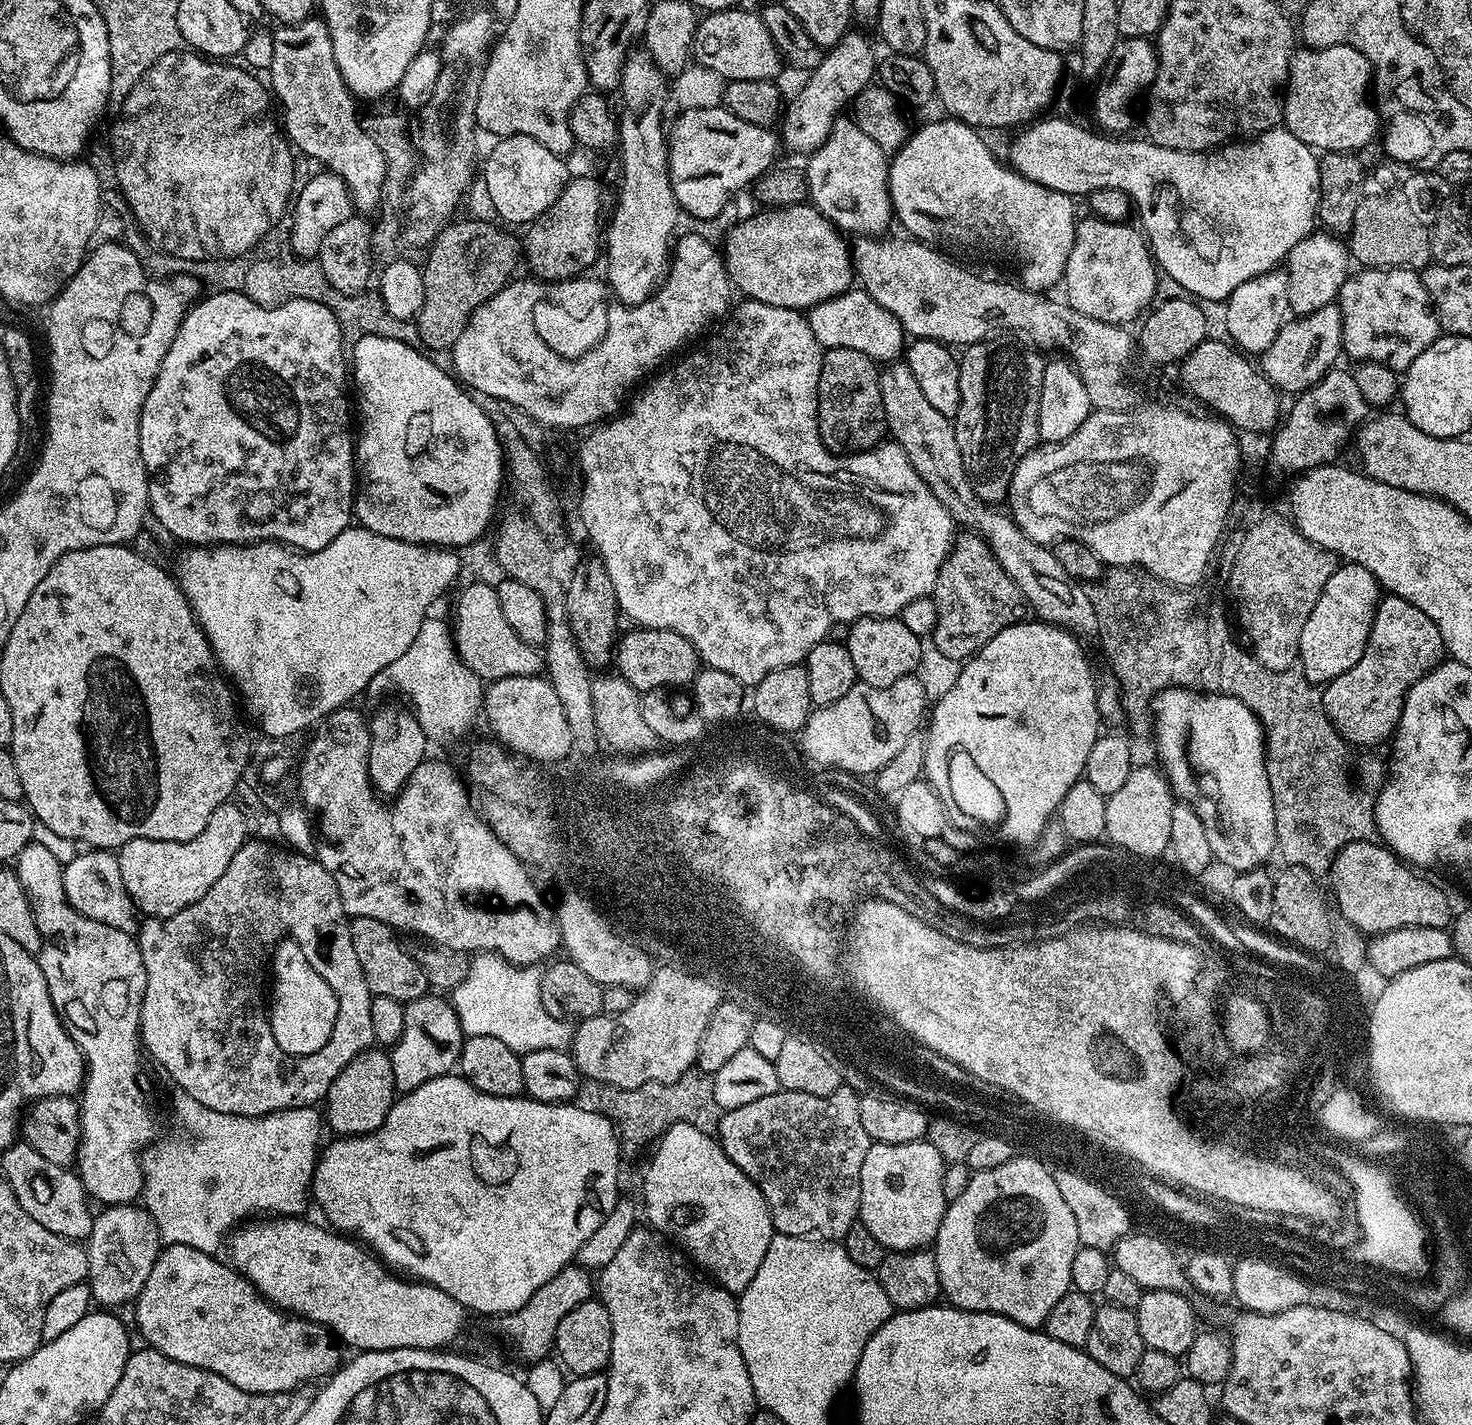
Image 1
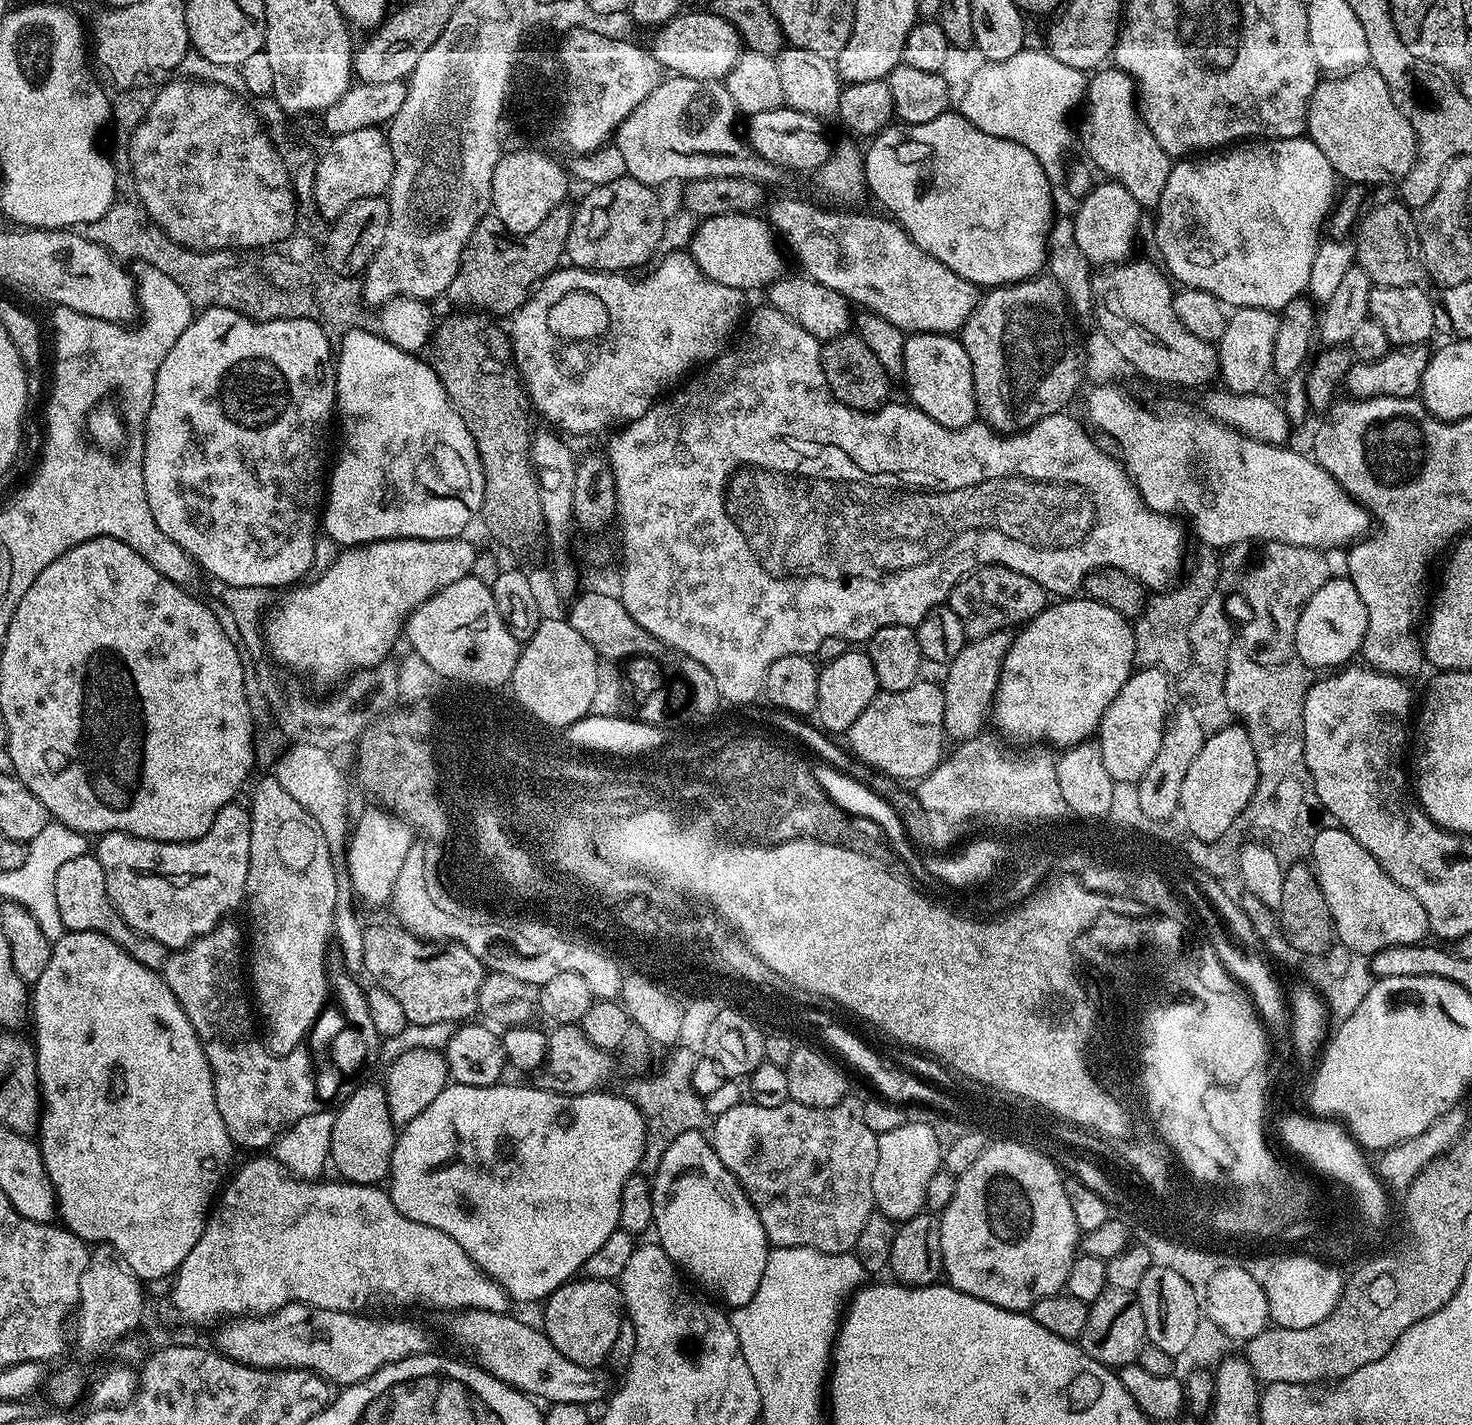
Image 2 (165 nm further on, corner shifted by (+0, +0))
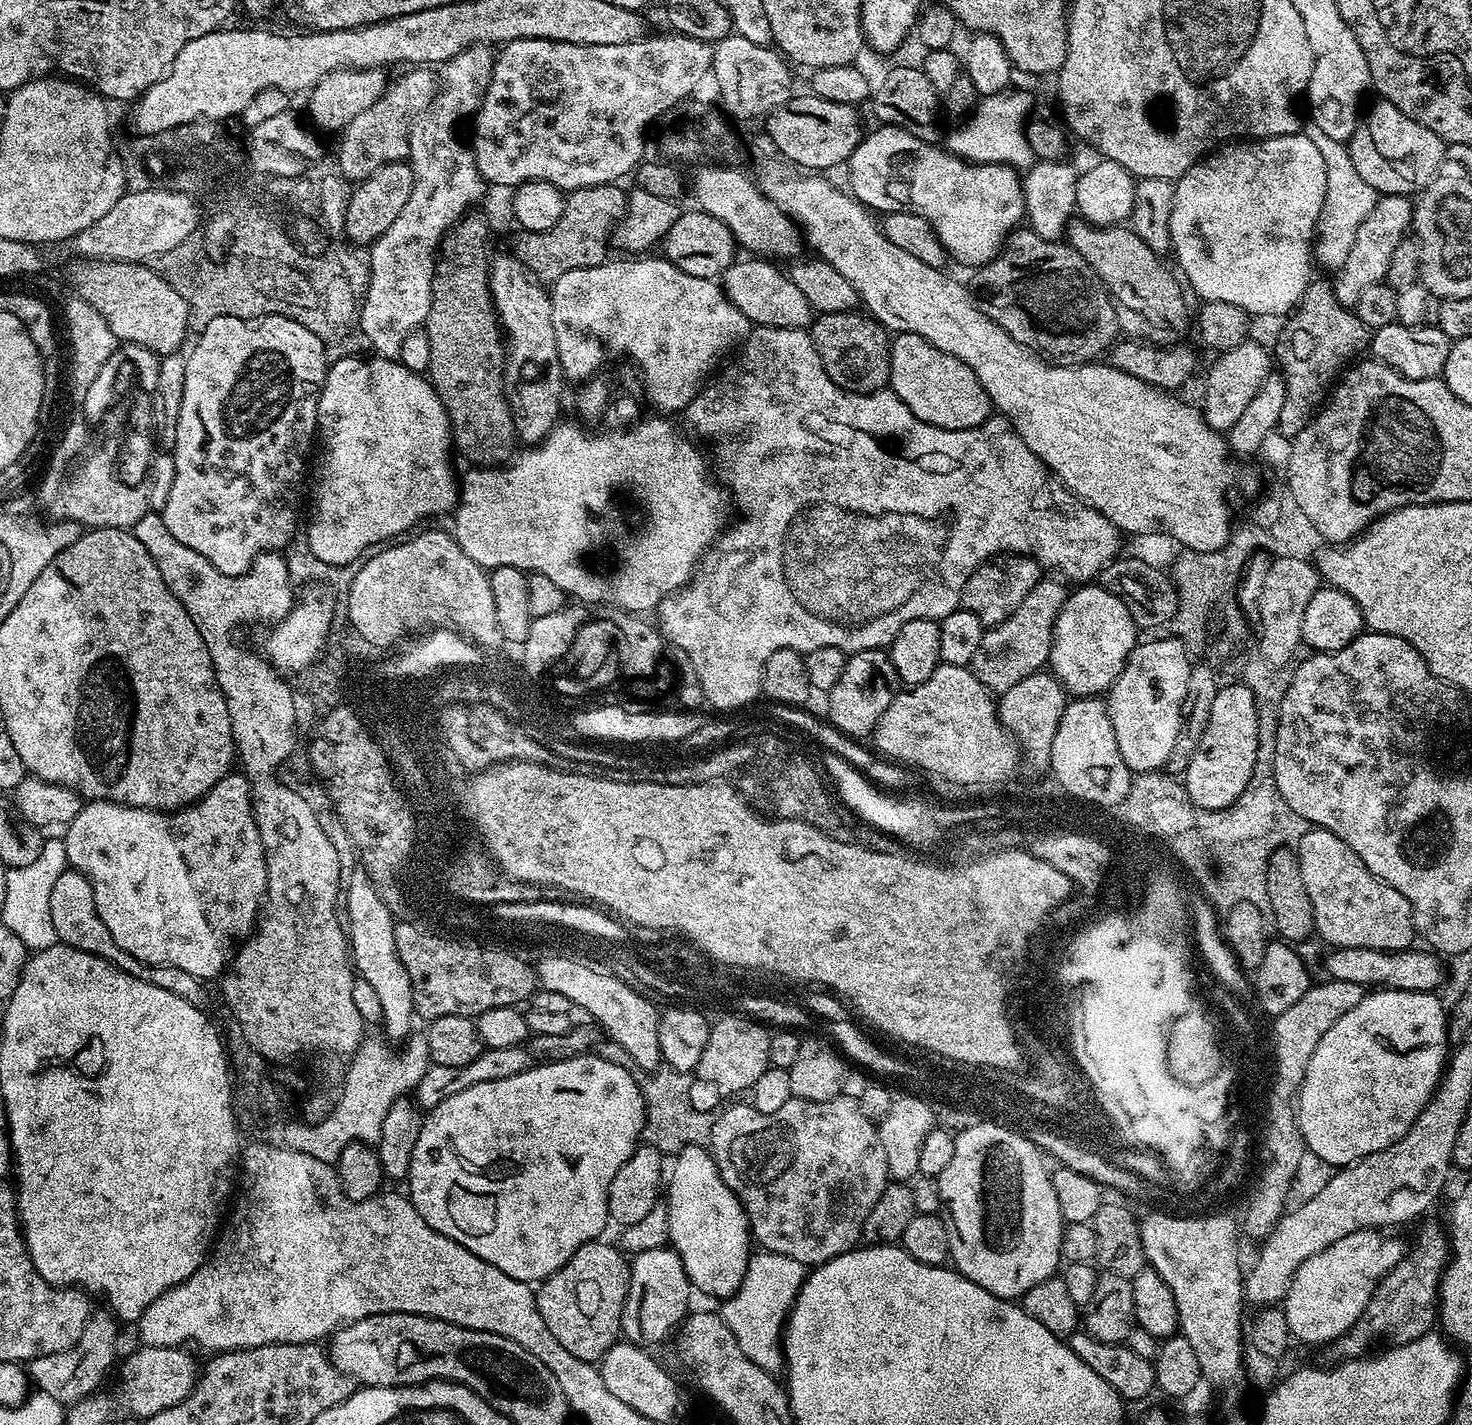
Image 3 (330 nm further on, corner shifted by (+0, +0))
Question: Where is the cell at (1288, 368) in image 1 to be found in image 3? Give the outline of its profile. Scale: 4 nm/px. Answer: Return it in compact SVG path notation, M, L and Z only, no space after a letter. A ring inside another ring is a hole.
M1380 196L1377 204L1366 220L1358 228L1354 246L1346 262L1335 273L1334 287L1340 305L1346 309L1355 309L1366 289L1375 284L1385 283L1390 270L1390 258L1394 258L1394 250L1398 250L1398 242L1409 235L1412 226L1414 204L1407 196Z

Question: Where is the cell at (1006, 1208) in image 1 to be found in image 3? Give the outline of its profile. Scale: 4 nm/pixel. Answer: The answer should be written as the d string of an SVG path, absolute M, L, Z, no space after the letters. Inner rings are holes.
M980 1123L976 1126L970 1126L969 1129L956 1136L954 1158L950 1162L950 1166L946 1166L946 1170L942 1170L942 1174L938 1178L940 1181L942 1219L948 1235L948 1254L955 1271L970 1278L970 1282L982 1286L982 1290L990 1290L990 1294L1003 1300L1019 1301L1026 1294L1026 1290L1031 1290L1032 1287L1038 1286L1038 1282L1046 1282L1046 1278L1057 1275L1062 1264L1060 1251L1062 1250L1062 1234L1065 1223L1062 1218L1062 1210L1058 1210L1058 1198L1054 1198L1054 1186L1052 1185L1049 1165L1044 1165L1043 1159L1045 1160L1045 1157L1036 1145L1026 1138L1020 1137L1013 1130L1004 1128L1002 1124Z

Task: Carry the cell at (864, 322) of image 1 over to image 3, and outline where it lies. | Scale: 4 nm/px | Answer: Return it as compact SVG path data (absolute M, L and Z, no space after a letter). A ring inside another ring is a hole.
M737 258L727 268L722 277L722 287L726 298L753 325L761 328L802 328L807 329L814 319L814 313L810 302L802 295L802 290L794 286L794 282L788 277L787 271L779 272L777 265L768 258Z

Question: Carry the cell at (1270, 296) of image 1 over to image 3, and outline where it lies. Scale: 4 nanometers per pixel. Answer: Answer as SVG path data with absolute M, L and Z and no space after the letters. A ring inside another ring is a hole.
M1249 338L1243 340L1238 346L1234 346L1234 350L1226 350L1219 353L1215 357L1216 361L1212 364L1212 369L1208 372L1208 381L1204 384L1204 404L1202 403L1202 411L1204 420L1215 430L1221 434L1226 434L1238 422L1238 418L1242 418L1242 414L1246 410L1246 406L1250 406L1250 401L1254 398L1254 394L1258 394L1262 390L1262 382L1266 382L1269 376L1274 372L1274 356L1267 352L1260 344L1255 344L1255 339Z

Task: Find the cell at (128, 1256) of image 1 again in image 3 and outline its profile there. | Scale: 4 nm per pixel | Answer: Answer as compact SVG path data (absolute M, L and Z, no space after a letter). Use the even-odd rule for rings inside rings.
M97 1311L86 1322L86 1330L82 1330L82 1338L73 1348L67 1348L54 1354L46 1354L42 1358L27 1361L26 1371L31 1383L39 1391L50 1394L50 1398L58 1398L58 1402L71 1406L78 1400L85 1400L101 1387L104 1375L117 1363L116 1360L116 1327L118 1321L107 1311Z

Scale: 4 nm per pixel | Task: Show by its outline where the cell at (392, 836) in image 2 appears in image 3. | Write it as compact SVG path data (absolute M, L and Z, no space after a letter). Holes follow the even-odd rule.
M356 870L351 873L350 879L347 881L346 891L342 896L342 908L348 911L348 920L346 916L346 935L350 945L350 955L352 957L352 966L355 975L359 979L370 982L370 987L377 992L378 999L382 1005L382 1029L383 1035L389 1041L400 1040L407 1041L408 1037L413 1035L412 1020L417 1019L416 1007L414 1006L414 986L410 982L410 974L406 974L406 966L402 966L402 958L398 958L398 946L394 942L394 930L396 924L392 916L393 909L387 908L383 898L376 893L376 887L372 885L368 879L368 873L363 870Z

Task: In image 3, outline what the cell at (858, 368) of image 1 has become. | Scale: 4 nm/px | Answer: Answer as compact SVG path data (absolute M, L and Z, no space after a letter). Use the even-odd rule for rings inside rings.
M863 311L825 312L810 325L810 335L822 358L826 374L846 392L866 394L882 392L890 384L892 342L888 329Z

